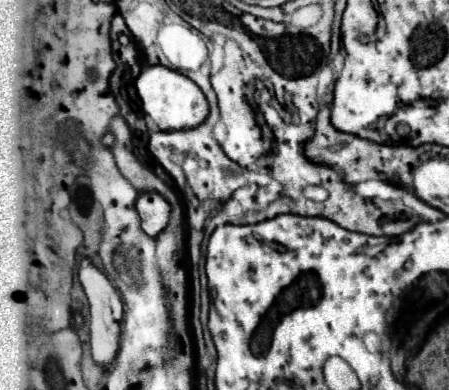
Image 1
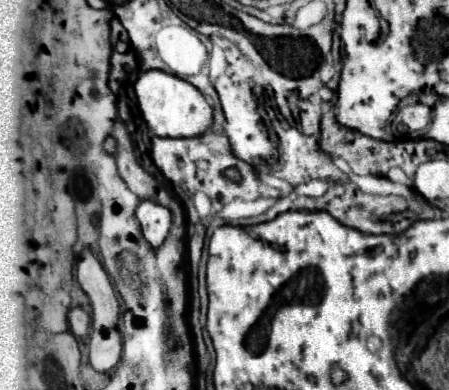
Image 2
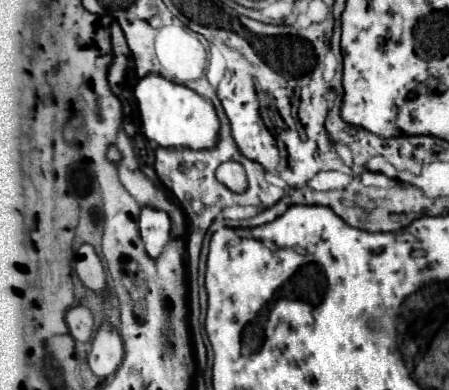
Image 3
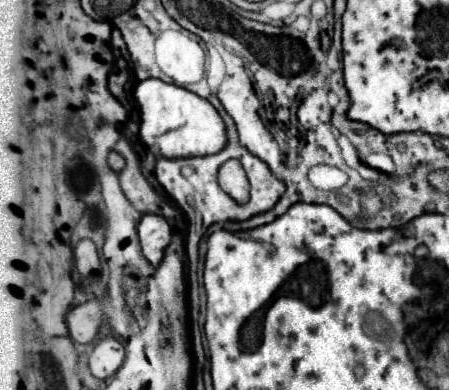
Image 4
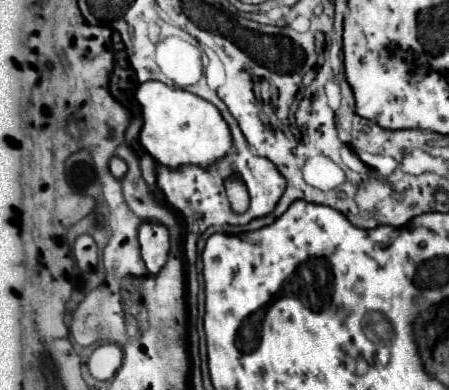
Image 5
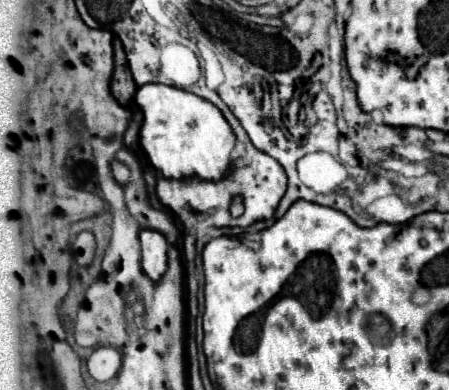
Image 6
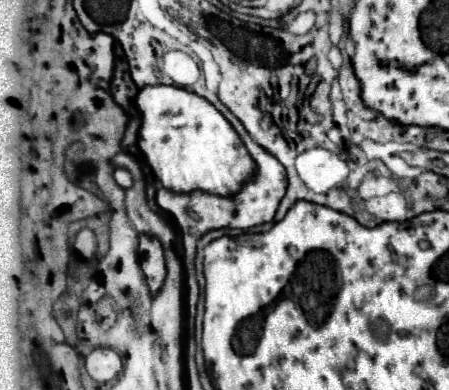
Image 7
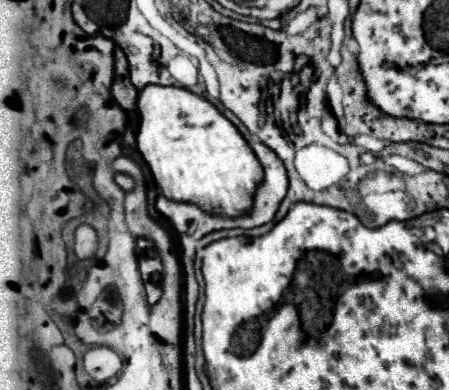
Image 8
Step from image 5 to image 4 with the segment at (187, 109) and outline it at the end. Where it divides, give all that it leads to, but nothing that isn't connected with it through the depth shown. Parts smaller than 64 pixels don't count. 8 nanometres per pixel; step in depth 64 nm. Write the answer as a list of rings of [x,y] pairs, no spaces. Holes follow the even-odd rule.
[[[156,78],[140,82],[134,94],[140,104],[140,116],[142,116],[140,138],[148,148],[156,150],[158,156],[168,160],[202,158],[224,150],[228,142],[224,120],[220,120],[220,114],[208,100],[200,98],[198,94],[186,88],[166,84]]]

